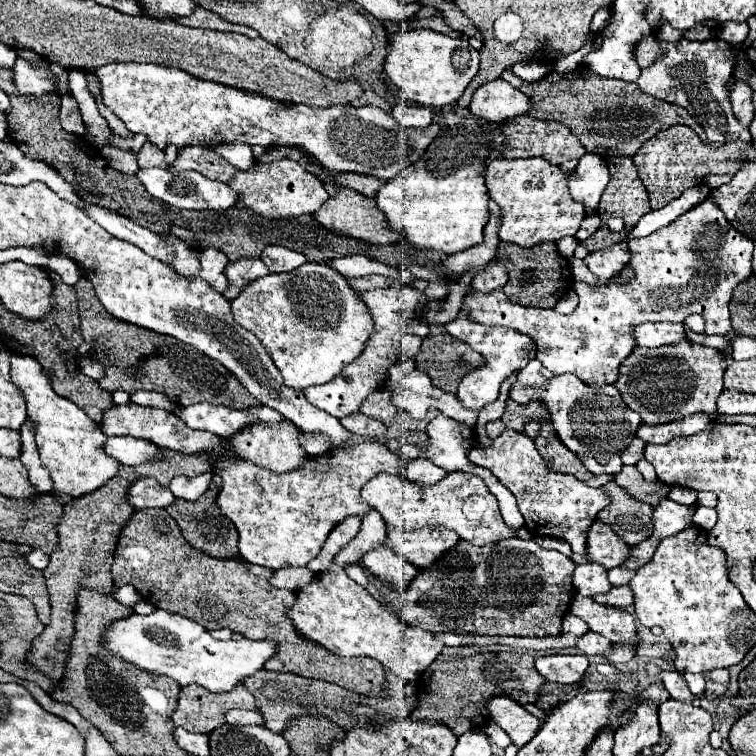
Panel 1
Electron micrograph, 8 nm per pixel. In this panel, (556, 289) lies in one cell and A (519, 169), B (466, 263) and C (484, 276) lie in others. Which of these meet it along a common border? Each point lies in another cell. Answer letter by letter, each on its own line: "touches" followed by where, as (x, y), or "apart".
A: touches (526, 247)
B: touches (497, 251)
C: touches (506, 271)

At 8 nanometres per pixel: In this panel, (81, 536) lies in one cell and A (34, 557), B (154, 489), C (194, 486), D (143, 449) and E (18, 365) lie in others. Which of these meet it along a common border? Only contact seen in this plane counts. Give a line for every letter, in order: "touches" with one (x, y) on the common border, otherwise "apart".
A: touches (47, 564)
B: touches (132, 484)
C: touches (187, 476)
D: touches (142, 463)
E: touches (98, 488)

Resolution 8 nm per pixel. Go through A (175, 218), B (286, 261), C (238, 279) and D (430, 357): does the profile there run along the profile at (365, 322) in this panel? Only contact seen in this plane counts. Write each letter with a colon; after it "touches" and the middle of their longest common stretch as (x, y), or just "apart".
A: touches (319, 262)
B: touches (289, 270)
C: touches (260, 277)
D: apart

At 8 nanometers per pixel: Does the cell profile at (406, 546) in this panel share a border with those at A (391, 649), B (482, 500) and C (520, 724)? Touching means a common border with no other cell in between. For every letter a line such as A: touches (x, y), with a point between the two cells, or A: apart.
A: touches (386, 533)
B: touches (425, 527)
C: apart

